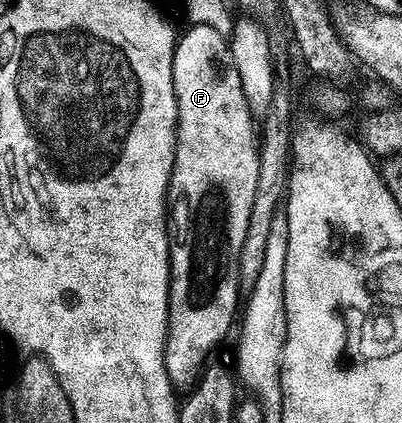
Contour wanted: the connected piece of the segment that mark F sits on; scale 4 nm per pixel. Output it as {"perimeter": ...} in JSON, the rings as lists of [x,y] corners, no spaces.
{"perimeter":[[[191,26],[187,28],[187,31],[182,31],[181,37],[175,43],[175,55],[173,56],[173,88],[175,89],[175,99],[177,100],[177,124],[175,125],[175,159],[173,160],[173,168],[171,169],[171,185],[169,187],[169,249],[171,252],[171,288],[167,291],[167,345],[163,347],[163,363],[167,369],[167,375],[171,381],[172,387],[180,388],[179,386],[187,386],[187,388],[194,387],[195,383],[199,381],[204,369],[207,357],[211,354],[211,349],[226,336],[231,330],[231,325],[236,325],[237,312],[235,316],[235,309],[237,311],[241,306],[241,293],[239,288],[238,278],[238,264],[239,264],[239,253],[241,252],[242,245],[245,244],[246,229],[249,228],[250,222],[250,210],[253,208],[254,194],[257,192],[258,182],[258,162],[259,162],[259,142],[257,141],[257,122],[253,117],[253,111],[251,106],[248,104],[245,98],[245,92],[243,91],[243,84],[239,79],[239,72],[237,70],[237,64],[233,60],[231,55],[231,48],[228,39],[221,32],[217,32],[213,28],[208,26]]]}

